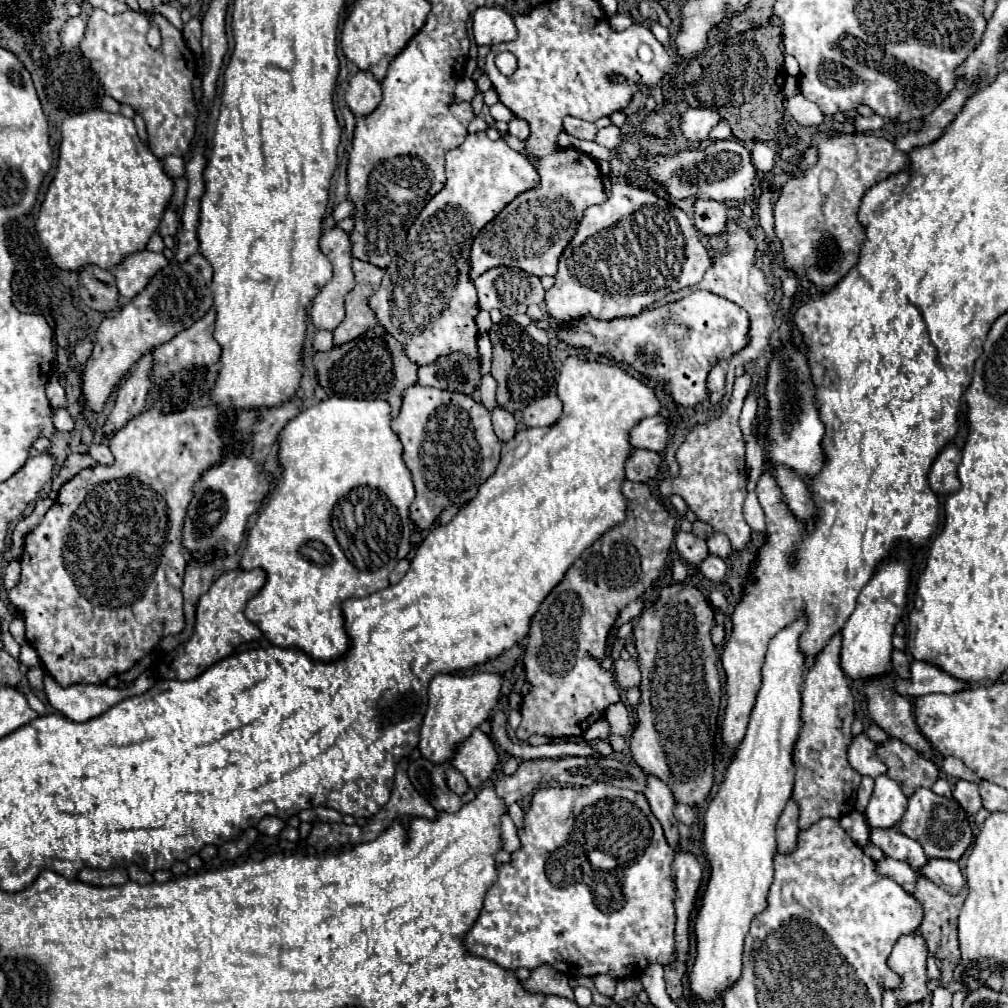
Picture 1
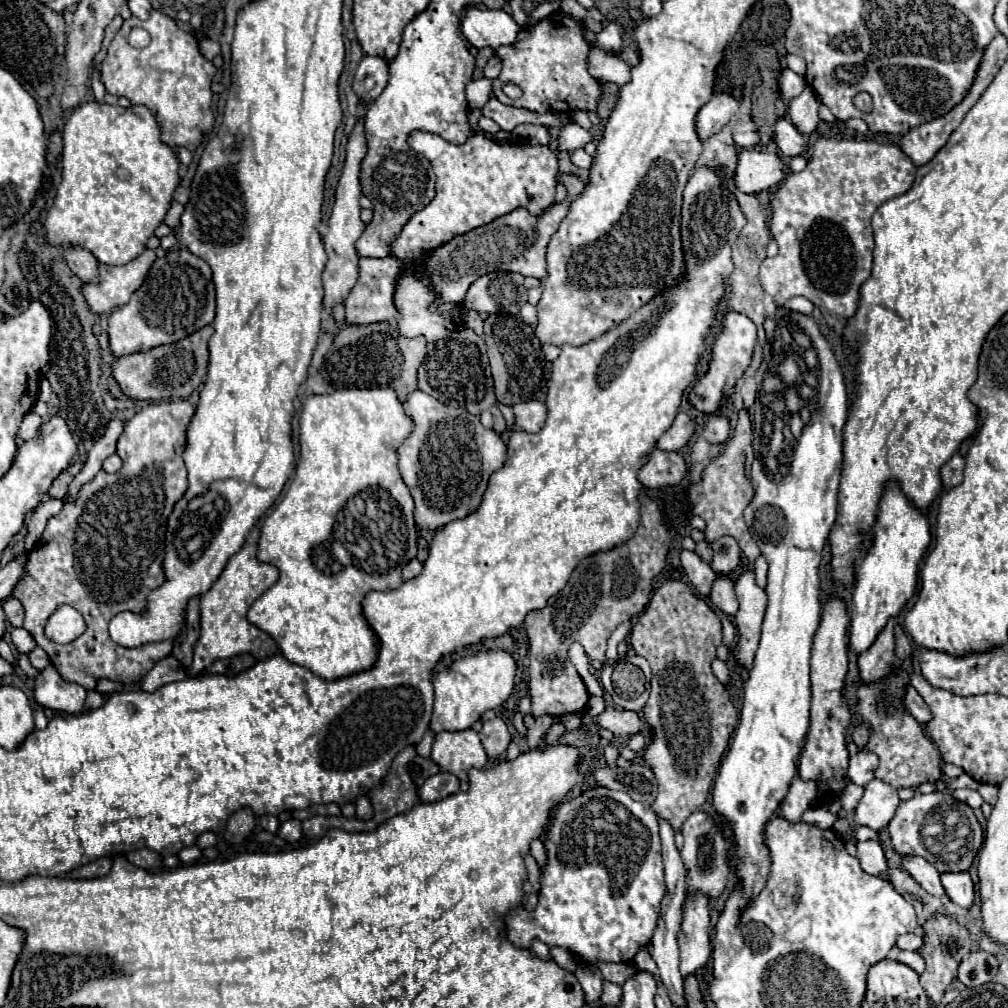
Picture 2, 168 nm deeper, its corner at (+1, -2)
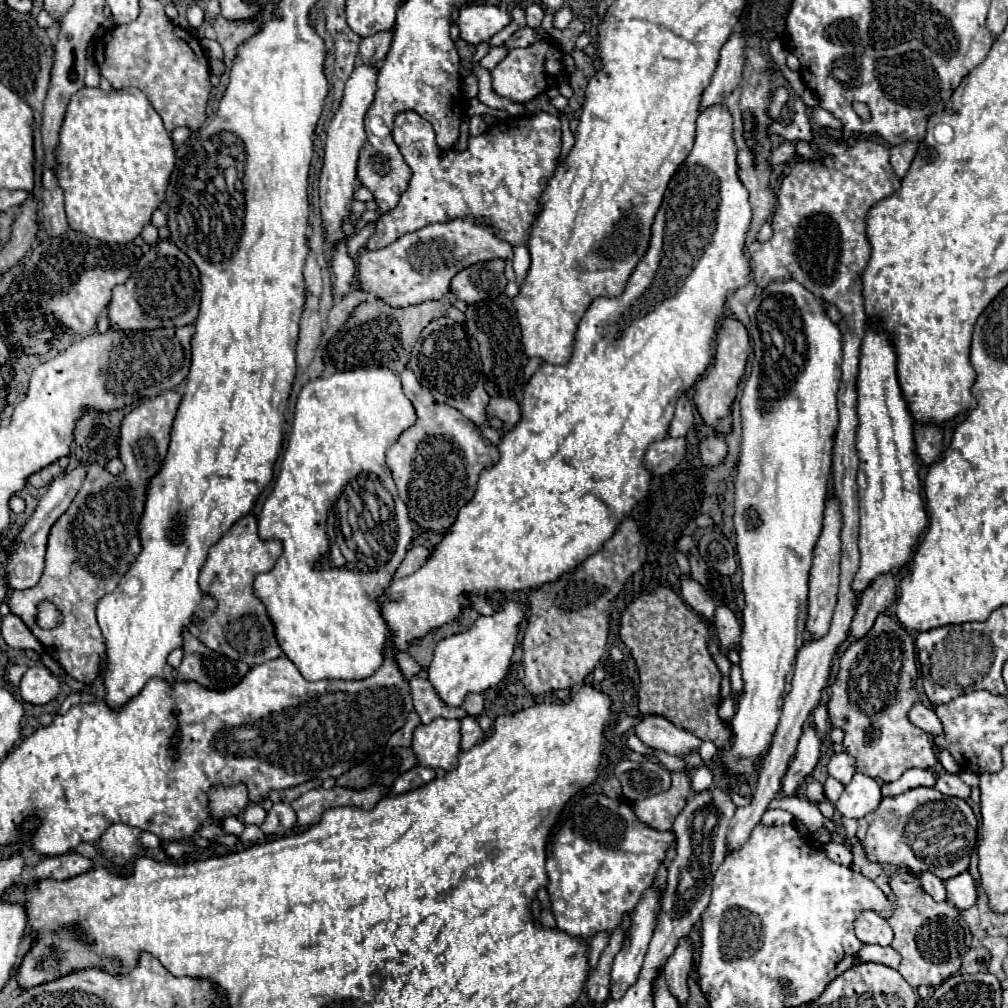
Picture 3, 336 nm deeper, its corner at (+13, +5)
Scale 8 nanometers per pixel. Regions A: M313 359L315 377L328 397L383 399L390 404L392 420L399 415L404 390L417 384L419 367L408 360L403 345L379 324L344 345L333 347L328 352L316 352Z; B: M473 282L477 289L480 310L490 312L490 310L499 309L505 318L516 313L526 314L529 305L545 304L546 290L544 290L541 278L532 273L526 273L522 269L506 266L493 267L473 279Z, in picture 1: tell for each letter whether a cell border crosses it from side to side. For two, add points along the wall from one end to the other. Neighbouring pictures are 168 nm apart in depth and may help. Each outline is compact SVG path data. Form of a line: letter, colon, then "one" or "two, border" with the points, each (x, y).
A: one
B: one

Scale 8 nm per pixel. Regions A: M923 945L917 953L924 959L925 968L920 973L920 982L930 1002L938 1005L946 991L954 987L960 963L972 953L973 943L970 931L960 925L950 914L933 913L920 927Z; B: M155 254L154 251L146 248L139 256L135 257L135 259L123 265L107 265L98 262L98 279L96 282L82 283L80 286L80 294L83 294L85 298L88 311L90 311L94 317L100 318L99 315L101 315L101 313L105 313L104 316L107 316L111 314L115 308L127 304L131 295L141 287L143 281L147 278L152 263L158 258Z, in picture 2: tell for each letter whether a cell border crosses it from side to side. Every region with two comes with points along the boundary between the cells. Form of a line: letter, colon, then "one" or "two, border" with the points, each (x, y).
A: one
B: one

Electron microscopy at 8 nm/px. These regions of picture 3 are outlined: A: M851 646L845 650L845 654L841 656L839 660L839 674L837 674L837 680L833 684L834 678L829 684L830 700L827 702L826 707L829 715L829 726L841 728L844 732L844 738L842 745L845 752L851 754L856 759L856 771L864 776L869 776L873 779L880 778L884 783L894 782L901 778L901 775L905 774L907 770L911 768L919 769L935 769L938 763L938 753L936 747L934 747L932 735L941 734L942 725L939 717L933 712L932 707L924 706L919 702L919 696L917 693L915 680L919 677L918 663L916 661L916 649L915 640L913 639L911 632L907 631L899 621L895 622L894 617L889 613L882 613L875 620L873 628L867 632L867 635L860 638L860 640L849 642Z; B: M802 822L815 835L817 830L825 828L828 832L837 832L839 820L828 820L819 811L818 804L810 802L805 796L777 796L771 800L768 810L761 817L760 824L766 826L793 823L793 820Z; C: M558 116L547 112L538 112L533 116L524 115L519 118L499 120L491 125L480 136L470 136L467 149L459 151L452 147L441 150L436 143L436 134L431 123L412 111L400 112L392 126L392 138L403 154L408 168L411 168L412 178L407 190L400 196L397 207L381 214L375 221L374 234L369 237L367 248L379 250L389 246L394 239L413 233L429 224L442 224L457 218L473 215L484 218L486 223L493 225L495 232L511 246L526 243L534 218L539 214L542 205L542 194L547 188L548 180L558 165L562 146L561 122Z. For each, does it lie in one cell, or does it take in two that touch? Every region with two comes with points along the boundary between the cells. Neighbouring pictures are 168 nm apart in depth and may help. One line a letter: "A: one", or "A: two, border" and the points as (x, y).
A: two, border (918, 701), (910, 708), (908, 717), (918, 727), (931, 735)
B: two, border (768, 809), (776, 807), (786, 809), (795, 818)
C: one

